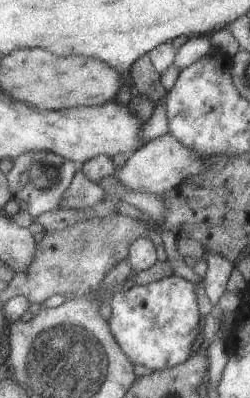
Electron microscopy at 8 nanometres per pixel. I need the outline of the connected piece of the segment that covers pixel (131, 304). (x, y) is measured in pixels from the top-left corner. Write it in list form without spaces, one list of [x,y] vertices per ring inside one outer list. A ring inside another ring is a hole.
[[[171,275],[144,285],[135,284],[124,292],[115,290],[114,294],[108,298],[110,309],[112,309],[110,319],[107,321],[109,332],[133,366],[141,365],[149,372],[162,371],[177,366],[190,357],[192,344],[202,329],[203,322],[198,312],[195,285],[180,276]]]

